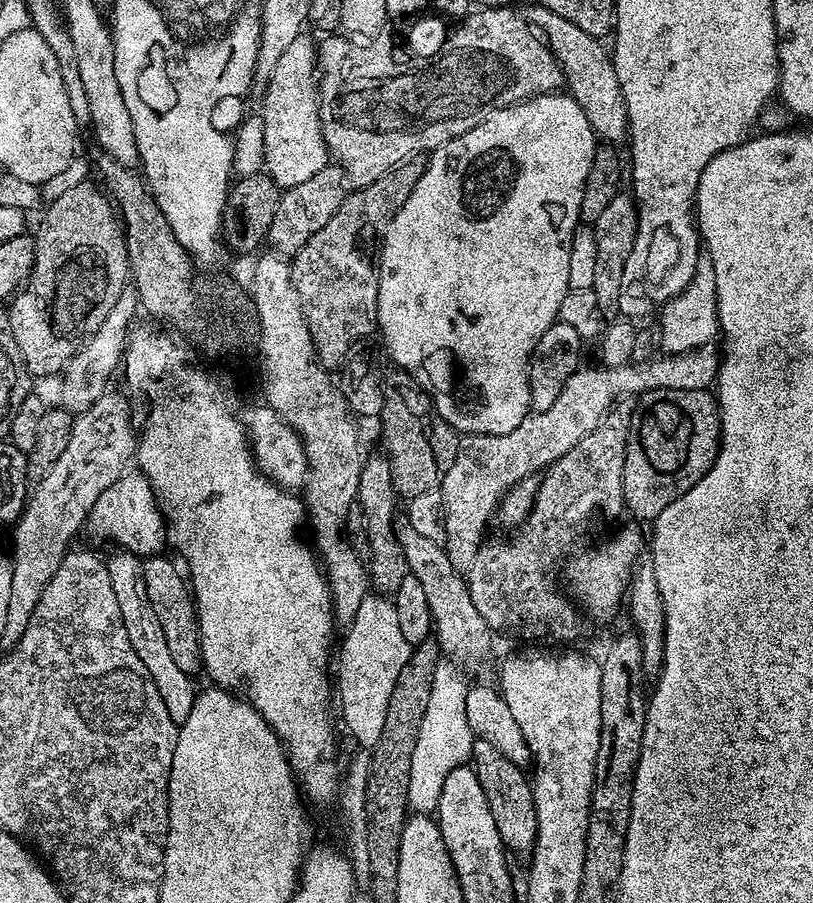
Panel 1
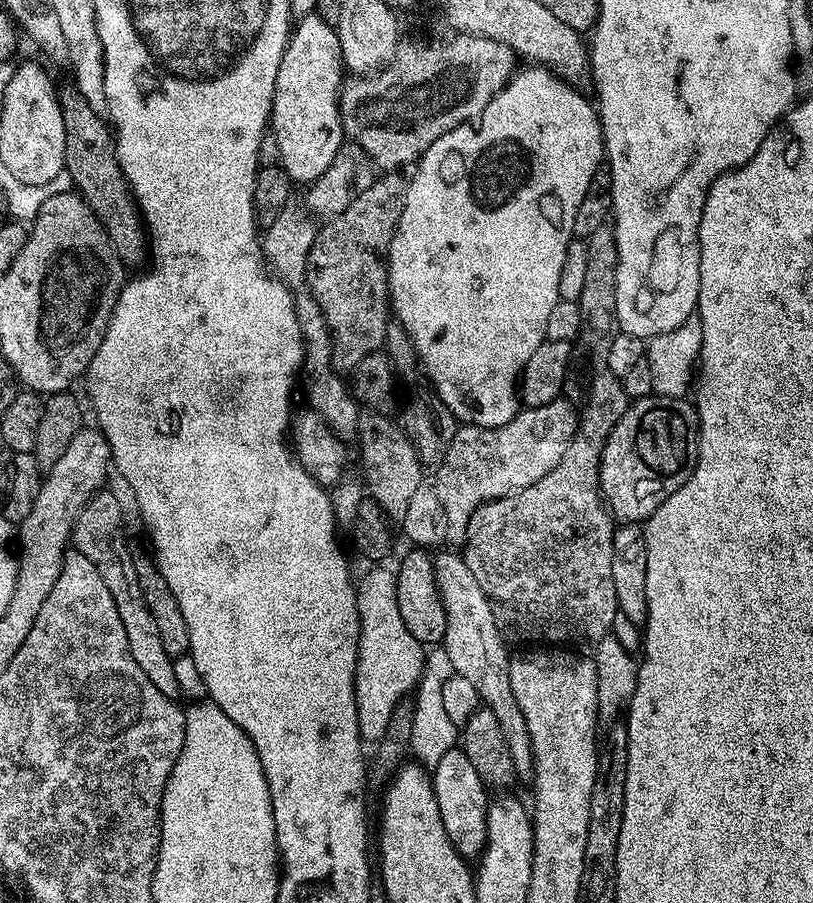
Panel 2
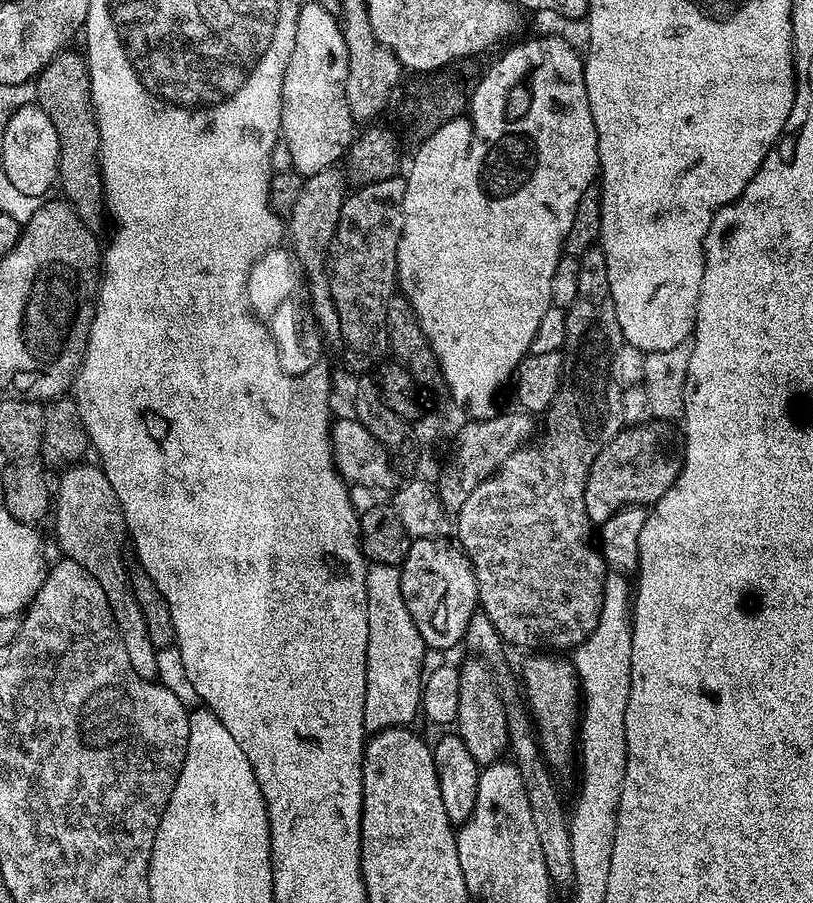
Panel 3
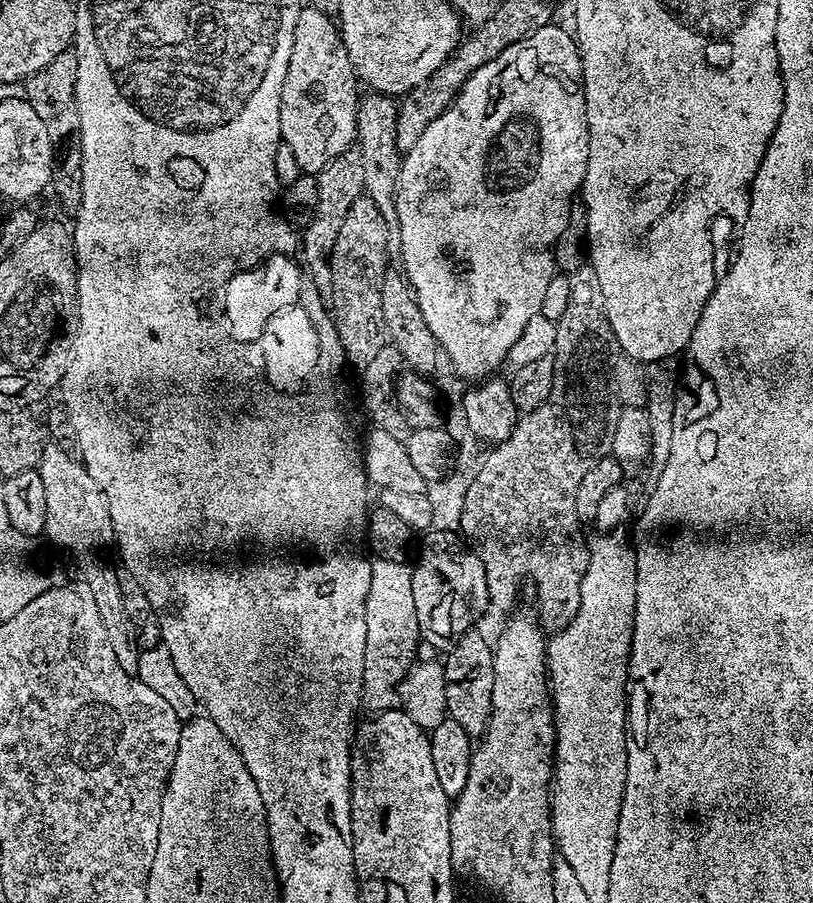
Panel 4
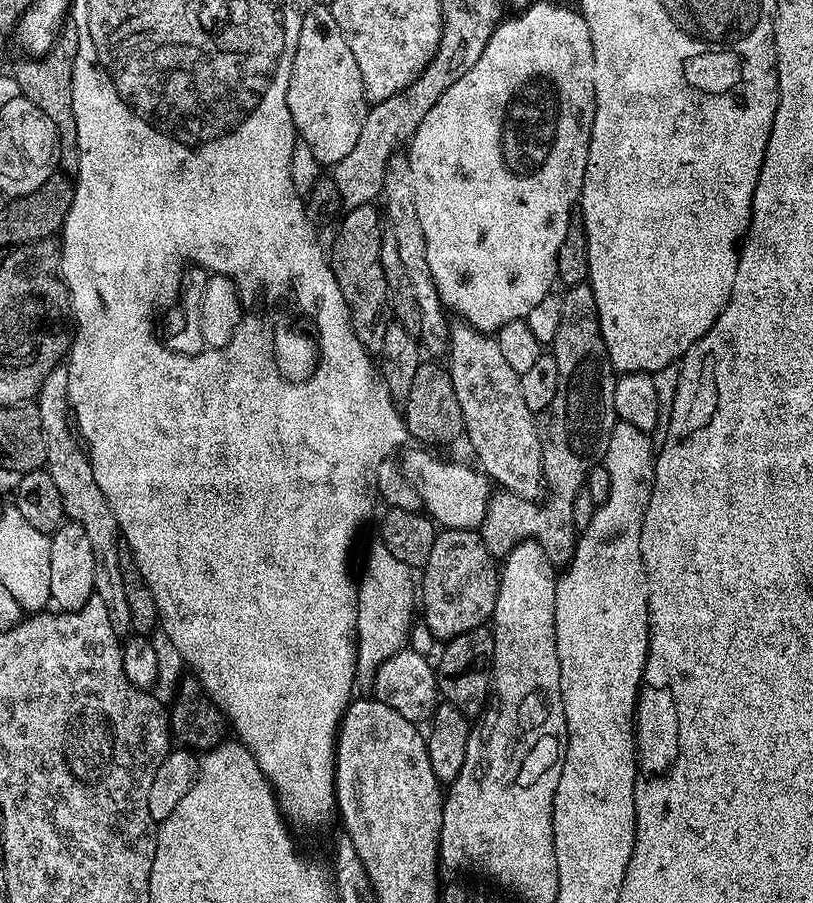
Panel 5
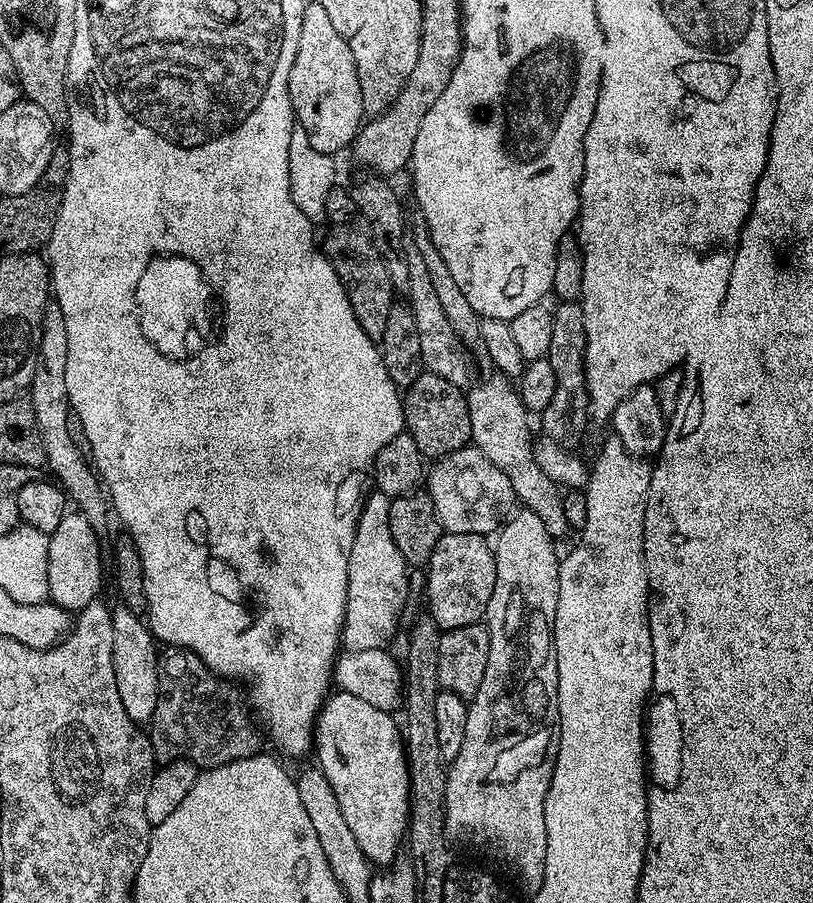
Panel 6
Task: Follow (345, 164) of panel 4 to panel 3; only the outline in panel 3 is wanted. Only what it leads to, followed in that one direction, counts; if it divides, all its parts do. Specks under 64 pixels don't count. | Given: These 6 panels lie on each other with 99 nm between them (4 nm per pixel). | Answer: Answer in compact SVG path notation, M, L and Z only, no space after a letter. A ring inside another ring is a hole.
M333 166L318 174L307 177L298 194L298 202L294 202L291 212L286 216L286 236L292 239L292 252L300 263L302 271L308 275L306 296L310 301L310 316L321 337L325 341L340 340L340 319L334 306L334 298L330 294L330 277L326 271L328 263L328 245L332 243L340 211L346 199L344 192L345 173L340 173L339 167Z

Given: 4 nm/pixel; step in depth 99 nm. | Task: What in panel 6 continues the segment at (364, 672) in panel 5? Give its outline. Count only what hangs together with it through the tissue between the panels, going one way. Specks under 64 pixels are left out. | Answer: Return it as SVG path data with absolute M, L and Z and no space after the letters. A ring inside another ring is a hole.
M376 490L365 499L364 509L358 518L354 534L354 546L348 559L348 585L346 586L346 610L344 611L344 631L342 644L347 651L361 652L371 648L384 648L387 640L396 632L400 624L400 615L404 612L404 603L408 600L408 572L410 565L398 554L394 538L390 535L390 506L392 500L386 493Z

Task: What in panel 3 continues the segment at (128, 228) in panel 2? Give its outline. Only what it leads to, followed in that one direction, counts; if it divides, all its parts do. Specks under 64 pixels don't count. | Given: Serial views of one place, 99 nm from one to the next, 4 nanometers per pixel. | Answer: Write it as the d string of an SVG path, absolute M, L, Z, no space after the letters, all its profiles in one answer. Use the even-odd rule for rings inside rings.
M61 51L55 56L36 77L37 96L35 103L54 122L54 130L58 130L58 146L60 147L60 170L58 173L58 188L61 188L63 199L72 205L78 218L92 232L103 233L104 220L106 224L106 205L104 202L104 183L100 173L100 135L96 114L92 110L92 91L88 81L88 62L83 55L76 52Z

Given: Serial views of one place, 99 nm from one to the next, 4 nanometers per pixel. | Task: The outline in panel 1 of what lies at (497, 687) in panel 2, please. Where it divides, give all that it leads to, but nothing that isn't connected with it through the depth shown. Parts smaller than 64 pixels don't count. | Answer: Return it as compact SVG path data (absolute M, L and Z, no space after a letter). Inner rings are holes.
M406 518L397 519L396 533L398 542L402 542L402 550L406 554L409 573L418 578L422 594L426 594L434 625L434 636L441 653L457 666L482 663L492 652L494 632L483 620L482 615L478 614L478 609L470 598L467 579L461 572L454 570L454 566L450 566L447 547L418 534L418 530L414 530L414 526L410 526Z

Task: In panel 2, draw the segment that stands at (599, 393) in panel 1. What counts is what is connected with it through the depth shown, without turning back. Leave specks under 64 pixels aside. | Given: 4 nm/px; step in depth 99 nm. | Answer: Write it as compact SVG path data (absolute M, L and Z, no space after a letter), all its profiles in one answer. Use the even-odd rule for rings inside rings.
M561 398L546 406L517 411L515 418L497 428L473 424L457 427L446 454L434 468L434 487L446 518L445 541L452 546L463 545L468 523L478 506L491 500L505 500L550 474L572 445L577 423L577 409Z

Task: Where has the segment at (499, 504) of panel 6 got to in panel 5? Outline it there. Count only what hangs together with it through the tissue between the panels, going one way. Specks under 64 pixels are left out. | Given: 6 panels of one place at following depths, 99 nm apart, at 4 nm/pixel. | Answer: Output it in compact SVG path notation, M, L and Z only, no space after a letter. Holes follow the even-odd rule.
M412 446L403 449L404 457L399 457L400 469L406 478L418 490L423 511L441 529L470 528L479 529L488 509L488 502L494 495L493 485L479 467L459 464L456 460L439 460L435 451L424 446Z

